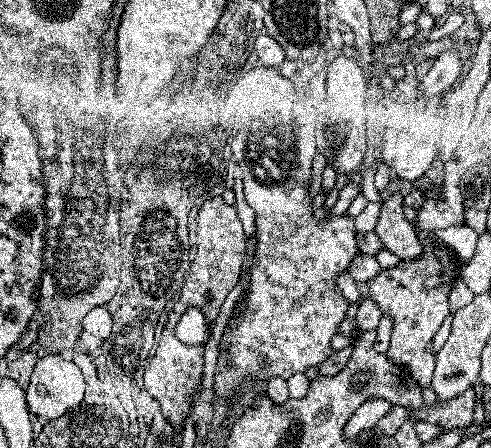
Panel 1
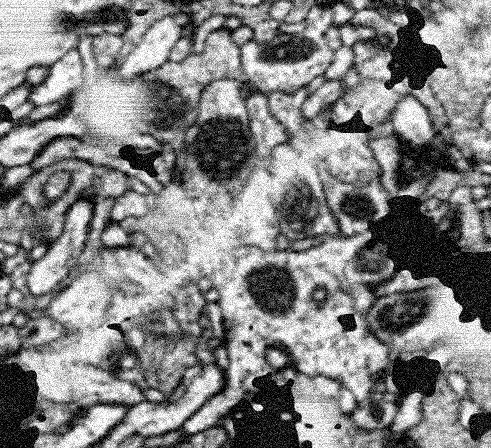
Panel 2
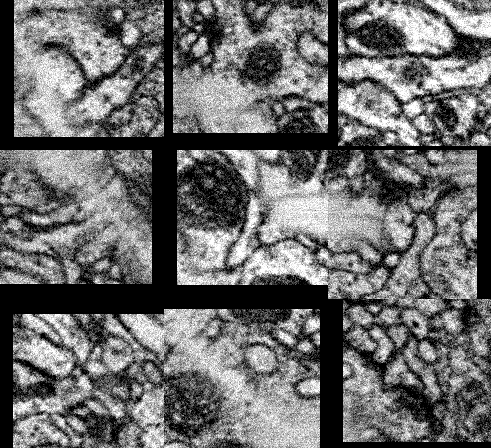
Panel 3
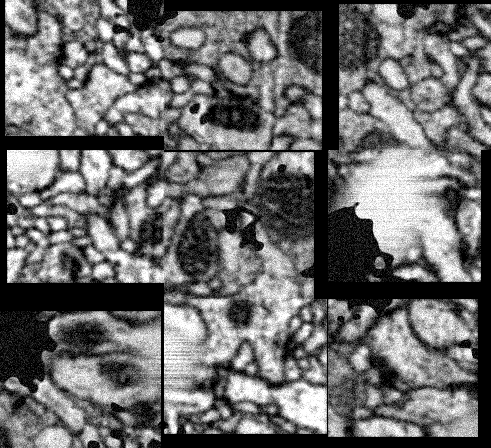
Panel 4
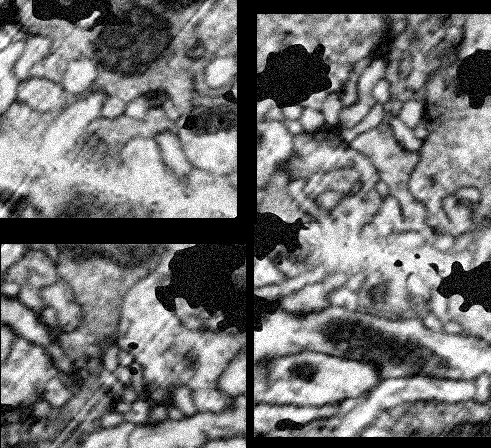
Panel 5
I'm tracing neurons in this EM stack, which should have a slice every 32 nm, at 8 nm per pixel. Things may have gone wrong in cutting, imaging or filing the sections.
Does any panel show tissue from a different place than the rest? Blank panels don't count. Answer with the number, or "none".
1

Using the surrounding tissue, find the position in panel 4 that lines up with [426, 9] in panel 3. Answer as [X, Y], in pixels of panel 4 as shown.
[71, 397]

